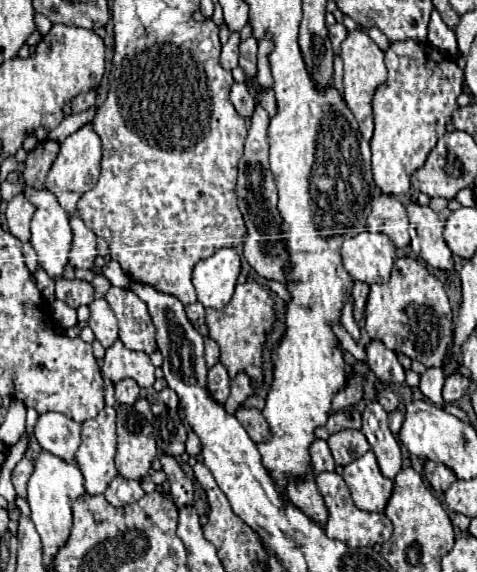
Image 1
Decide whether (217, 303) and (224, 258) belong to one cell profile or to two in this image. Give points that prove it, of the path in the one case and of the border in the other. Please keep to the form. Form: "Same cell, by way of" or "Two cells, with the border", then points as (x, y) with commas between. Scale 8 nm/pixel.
Same cell, by way of (216, 294), (223, 273)

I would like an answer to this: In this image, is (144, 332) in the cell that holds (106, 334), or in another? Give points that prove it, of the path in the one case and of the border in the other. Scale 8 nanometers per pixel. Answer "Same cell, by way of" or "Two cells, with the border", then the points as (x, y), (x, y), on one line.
Two cells, with the border (111, 286), (104, 293), (104, 299), (110, 305), (118, 320), (119, 338)

